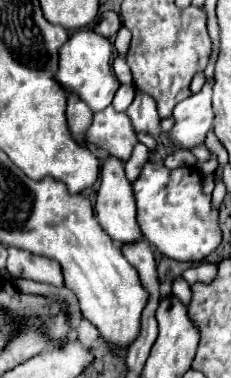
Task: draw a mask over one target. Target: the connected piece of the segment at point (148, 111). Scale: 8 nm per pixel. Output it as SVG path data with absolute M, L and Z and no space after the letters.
M136 94L134 102L128 108L128 116L136 128L136 132L148 132L150 136L160 136L160 116L157 104L148 94Z

